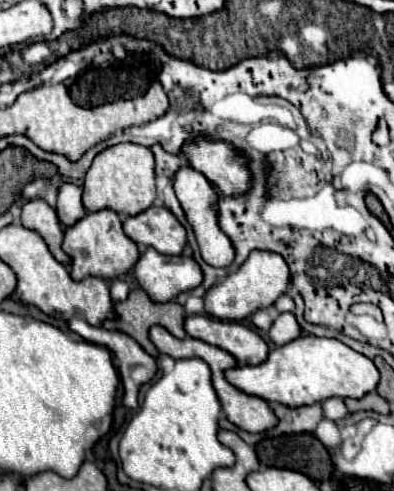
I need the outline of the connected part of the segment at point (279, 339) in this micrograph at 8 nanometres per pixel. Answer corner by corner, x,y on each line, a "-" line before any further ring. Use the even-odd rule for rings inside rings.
283,312
275,318
271,330
269,330
269,338
277,344
283,346
285,342
291,342
293,338
301,336
301,328
293,316
293,312

